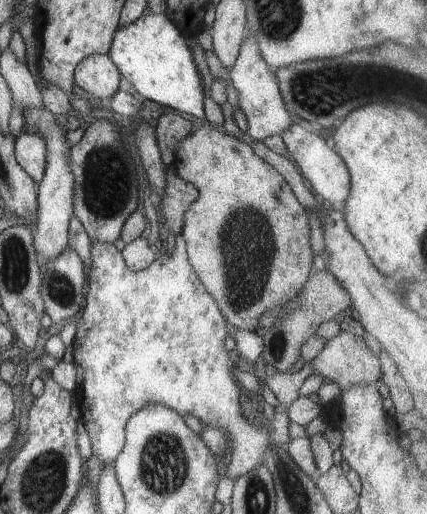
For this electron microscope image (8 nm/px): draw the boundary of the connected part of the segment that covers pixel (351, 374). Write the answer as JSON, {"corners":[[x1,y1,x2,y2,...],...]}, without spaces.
{"corners":[[340,331,335,337,329,338,322,350,309,362,314,374,318,373,321,377,328,378,346,389,351,385,364,386,383,380,380,373,380,361,366,344,364,337,357,337,347,331]]}

